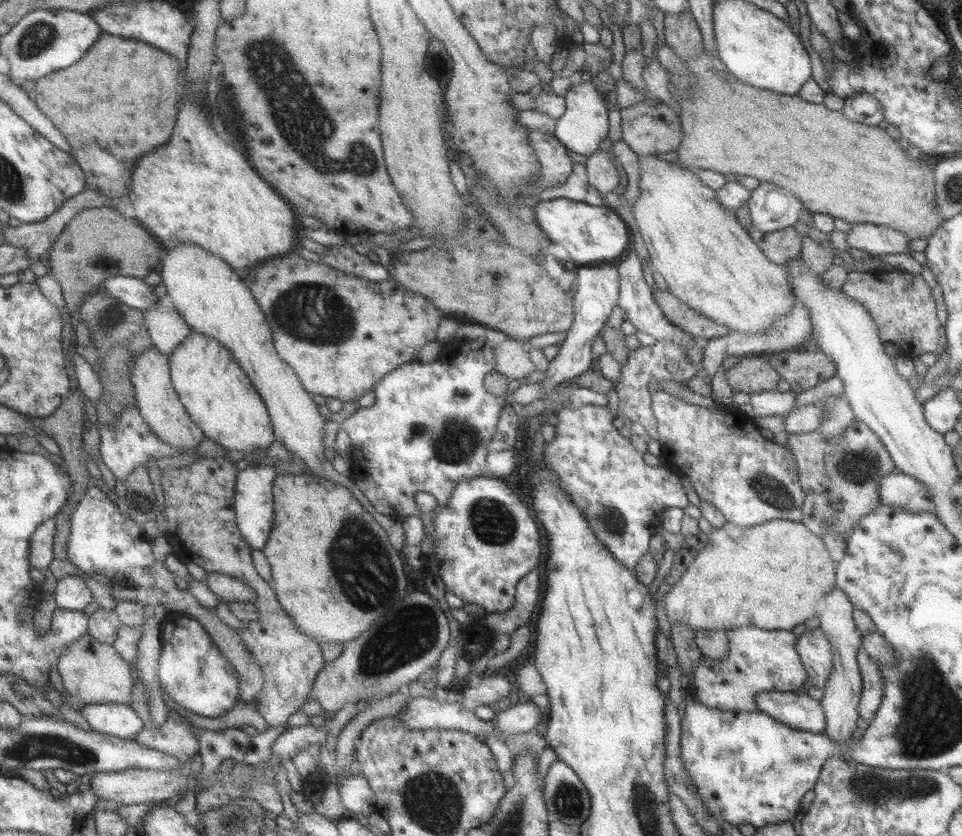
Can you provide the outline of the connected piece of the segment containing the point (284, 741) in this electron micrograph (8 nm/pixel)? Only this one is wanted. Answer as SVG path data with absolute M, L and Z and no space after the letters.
M310 723L305 726L287 727L285 731L272 743L273 756L291 759L301 750L308 749L312 744L326 743L326 729L315 729Z

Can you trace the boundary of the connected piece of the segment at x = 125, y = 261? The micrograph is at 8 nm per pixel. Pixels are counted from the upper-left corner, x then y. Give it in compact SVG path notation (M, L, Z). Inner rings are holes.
M104 206L90 207L74 216L55 240L44 259L50 269L49 272L52 272L61 284L66 306L64 313L70 314L72 318L76 319L83 301L97 289L100 289L107 278L124 275L142 279L152 272L154 266L162 261L165 256L166 248L163 243L137 220L123 217L117 210Z

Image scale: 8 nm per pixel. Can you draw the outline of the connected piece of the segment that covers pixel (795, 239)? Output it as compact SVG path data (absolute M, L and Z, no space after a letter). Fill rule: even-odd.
M787 226L764 234L760 246L774 264L784 265L787 260L800 256L802 237L793 226Z

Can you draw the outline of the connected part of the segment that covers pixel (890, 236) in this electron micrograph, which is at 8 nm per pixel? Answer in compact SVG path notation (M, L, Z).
M850 223L847 241L852 248L864 250L873 256L880 254L910 254L909 238L893 228L870 223Z

